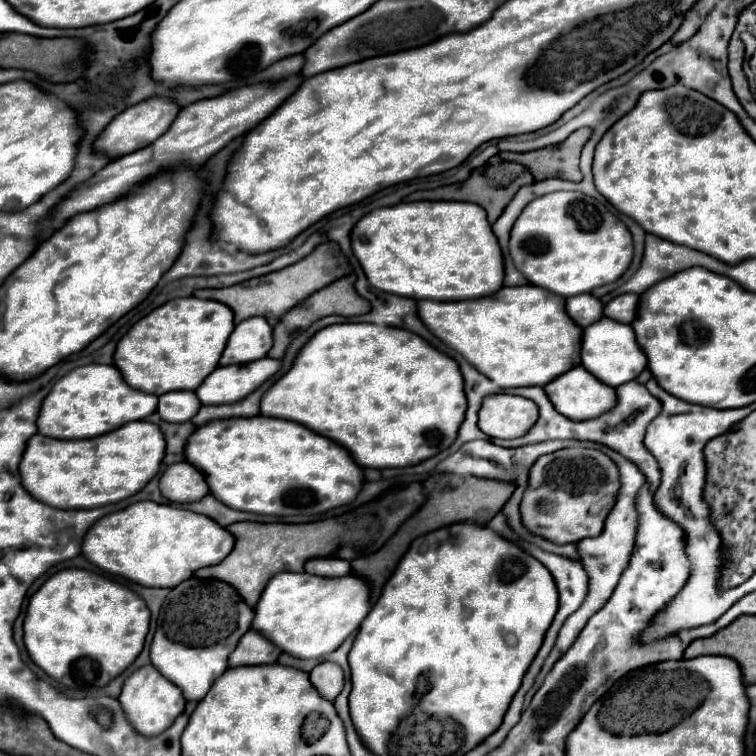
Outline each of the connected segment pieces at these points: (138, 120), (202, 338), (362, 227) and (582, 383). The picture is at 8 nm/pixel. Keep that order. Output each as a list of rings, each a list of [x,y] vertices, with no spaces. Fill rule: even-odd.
[[[151,97],[151,99],[145,99],[145,101],[137,103],[137,105],[127,107],[123,113],[119,113],[105,127],[105,131],[97,139],[95,147],[101,149],[103,153],[109,153],[111,157],[121,157],[125,153],[143,149],[143,147],[147,147],[149,143],[153,143],[157,137],[161,137],[167,131],[167,127],[173,123],[173,119],[177,117],[179,111],[181,111],[181,107],[173,99],[167,99],[167,97]]]
[[[197,297],[171,299],[137,321],[117,343],[115,367],[137,391],[163,395],[165,391],[195,391],[217,367],[221,351],[233,331],[233,311],[219,303]]]
[[[413,201],[375,209],[351,229],[351,249],[369,283],[411,299],[461,301],[493,295],[503,287],[503,259],[485,211],[475,203]]]
[[[581,365],[573,371],[565,371],[565,375],[559,375],[543,389],[561,415],[577,421],[595,419],[617,403],[615,389],[589,375]]]

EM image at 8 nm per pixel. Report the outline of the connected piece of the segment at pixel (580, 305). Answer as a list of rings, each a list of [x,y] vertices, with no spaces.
[[[583,293],[583,295],[575,295],[575,297],[569,297],[567,303],[565,303],[565,309],[567,309],[567,315],[581,327],[589,327],[591,323],[595,323],[597,319],[603,317],[603,303],[593,297],[591,293]]]

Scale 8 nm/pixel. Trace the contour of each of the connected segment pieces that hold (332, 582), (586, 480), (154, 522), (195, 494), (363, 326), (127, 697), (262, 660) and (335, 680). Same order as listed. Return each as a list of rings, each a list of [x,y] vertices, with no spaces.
[[[283,571],[275,575],[257,607],[253,629],[273,641],[281,651],[287,651],[299,659],[319,659],[335,651],[367,617],[371,585],[367,579],[349,573],[345,579],[321,579],[309,573]]]
[[[559,449],[535,461],[529,475],[529,487],[521,501],[523,525],[555,543],[577,543],[585,537],[597,537],[613,509],[619,493],[619,469],[599,449]]]
[[[139,501],[101,517],[83,539],[83,555],[99,569],[145,587],[175,587],[197,569],[221,563],[233,549],[233,535],[207,515]]]
[[[173,463],[159,477],[159,491],[175,503],[193,503],[209,493],[205,477],[189,463]]]
[[[341,323],[317,331],[299,351],[291,369],[261,399],[261,415],[297,421],[341,443],[359,467],[409,467],[447,449],[465,419],[467,399],[459,365],[405,329],[373,323]]]
[[[145,665],[145,667],[133,671],[125,679],[119,701],[123,705],[123,711],[129,719],[129,723],[135,727],[135,731],[139,731],[141,735],[147,735],[147,737],[155,737],[155,735],[163,733],[167,727],[171,727],[171,723],[177,719],[177,715],[183,713],[185,703],[187,703],[181,689],[175,683],[171,683],[169,679],[165,679],[153,665]]]
[[[249,629],[243,637],[233,655],[229,655],[229,667],[239,667],[239,665],[265,665],[265,663],[275,663],[281,651],[273,647],[273,643],[265,643],[257,631]]]
[[[323,661],[319,665],[313,667],[313,671],[309,673],[311,683],[315,685],[315,689],[329,701],[333,701],[343,687],[343,671],[337,663],[333,661]]]

